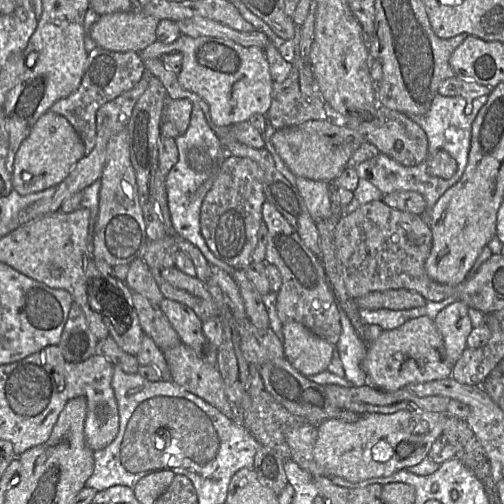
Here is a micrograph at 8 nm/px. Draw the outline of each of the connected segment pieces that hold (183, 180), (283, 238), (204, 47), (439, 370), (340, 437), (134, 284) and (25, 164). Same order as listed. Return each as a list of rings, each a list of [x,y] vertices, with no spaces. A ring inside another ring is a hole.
[[[198,105],[193,106],[190,124],[186,133],[178,135],[175,141],[179,152],[179,159],[165,178],[167,203],[173,227],[178,235],[201,251],[210,265],[220,267],[231,275],[235,268],[214,256],[207,246],[200,229],[202,202],[229,154],[223,146],[221,139],[208,125],[206,117]]]
[[[268,201],[262,205],[262,220],[267,226],[266,264],[276,266],[281,274],[276,310],[280,321],[298,322],[318,337],[335,346],[341,334],[340,311],[324,266],[304,244],[286,218]]]
[[[181,35],[170,44],[156,41],[139,54],[144,60],[161,59],[163,55],[170,53],[182,54],[182,69],[177,75],[179,84],[206,101],[215,125],[231,127],[234,124],[249,121],[254,114],[266,116],[271,106],[274,81],[270,75],[264,49],[243,47],[229,39],[206,36],[193,38]]]
[[[427,316],[412,318],[397,328],[383,330],[367,346],[362,363],[367,385],[382,391],[396,391],[409,384],[451,377],[452,366],[435,323]]]
[[[400,410],[391,414],[366,413],[354,423],[329,419],[318,426],[313,456],[328,477],[338,476],[357,483],[371,478],[390,476],[397,471],[415,466],[428,457],[433,442],[443,433],[447,416],[447,413]]]
[[[136,258],[129,264],[124,282],[132,292],[139,293],[160,306],[160,302],[164,297],[151,273],[150,267],[143,258]]]
[[[47,111],[33,125],[29,135],[16,152],[12,187],[21,195],[57,186],[71,172],[84,155],[84,144],[69,121],[52,111]]]

